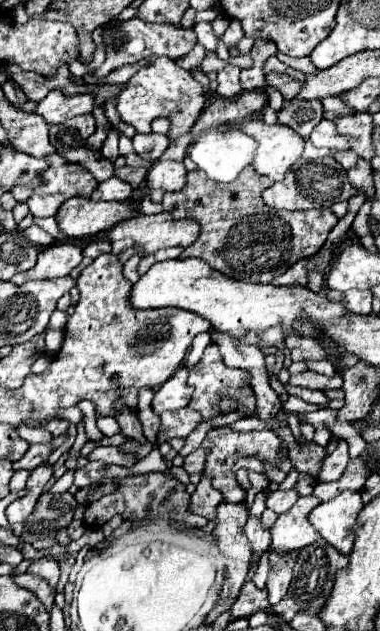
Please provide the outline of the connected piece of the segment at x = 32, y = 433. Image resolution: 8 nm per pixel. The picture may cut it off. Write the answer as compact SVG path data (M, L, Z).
M20 425L16 431L19 436L29 444L48 443L51 442L53 438L50 432L42 428L33 429L25 425Z

